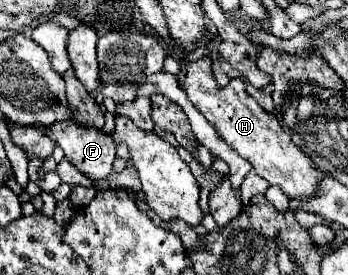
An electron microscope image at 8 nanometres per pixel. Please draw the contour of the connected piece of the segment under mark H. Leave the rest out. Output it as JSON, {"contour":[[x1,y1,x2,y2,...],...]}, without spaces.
{"contour":[[202,57,198,61,186,61,184,79,180,89,188,95,194,107,210,121,210,125,220,131,220,135,228,141,232,149,238,151,240,157,248,159,254,171,266,179,270,185,278,185,290,199,312,197,320,175,312,167,312,159,306,157,290,139,290,135,282,129,276,115,266,113,254,97,246,93,244,79,232,79,226,87,220,87,212,73,212,59]]}

